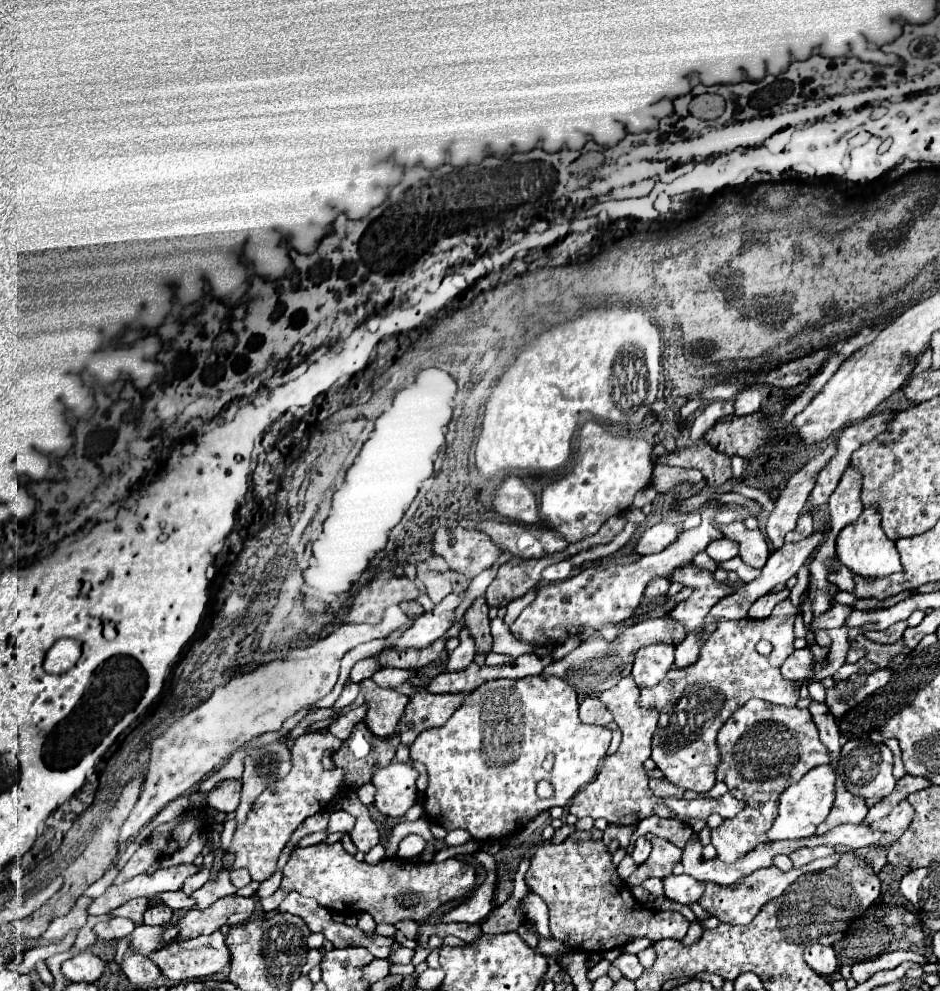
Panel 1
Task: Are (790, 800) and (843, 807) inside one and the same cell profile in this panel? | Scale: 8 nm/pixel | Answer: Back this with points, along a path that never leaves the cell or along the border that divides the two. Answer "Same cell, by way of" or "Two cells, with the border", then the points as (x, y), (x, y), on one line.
Two cells, with the border (816, 834), (817, 827), (823, 823), (833, 808), (836, 797), (837, 775)

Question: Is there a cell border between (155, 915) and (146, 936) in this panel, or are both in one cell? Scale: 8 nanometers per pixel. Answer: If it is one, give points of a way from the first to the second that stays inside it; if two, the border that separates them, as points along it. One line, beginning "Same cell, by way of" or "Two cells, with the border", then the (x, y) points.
Two cells, with the border (144, 924), (148, 926), (163, 926), (165, 923), (168, 923), (171, 920), (174, 910)

